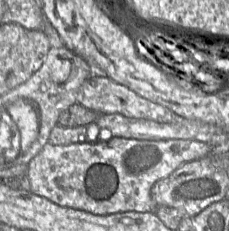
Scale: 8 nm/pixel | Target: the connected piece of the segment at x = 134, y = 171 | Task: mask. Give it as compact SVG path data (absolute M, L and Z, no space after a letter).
M113 137L96 143L53 145L47 143L29 162L30 192L43 196L59 206L84 210L97 215L119 212L155 212L156 203L151 196L154 184L183 164L211 155L211 146L192 139L137 140Z

